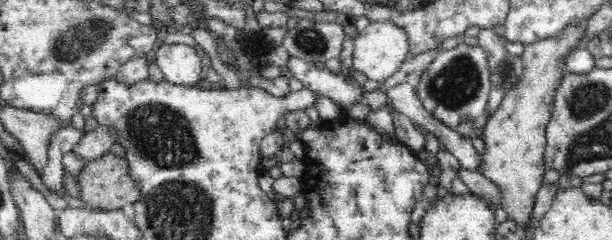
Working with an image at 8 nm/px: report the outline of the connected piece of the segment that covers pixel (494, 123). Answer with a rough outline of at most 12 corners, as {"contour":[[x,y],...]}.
{"contour":[[590,16],[525,45],[522,77],[482,137],[482,175],[530,220],[546,127]]}

